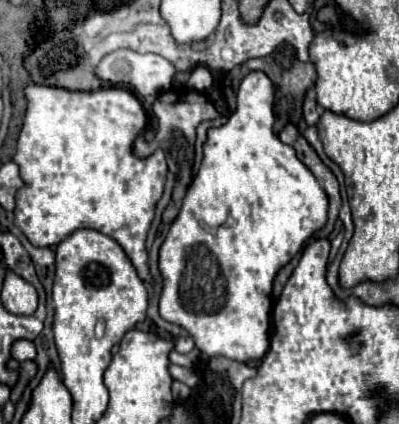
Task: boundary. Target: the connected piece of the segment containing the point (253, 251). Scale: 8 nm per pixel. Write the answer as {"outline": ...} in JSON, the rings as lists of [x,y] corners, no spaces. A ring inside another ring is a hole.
{"outline":[[[251,71],[251,73],[241,81],[241,87],[239,87],[239,93],[237,93],[237,109],[231,113],[231,117],[227,119],[227,123],[223,123],[223,125],[219,125],[219,127],[211,127],[211,129],[207,131],[207,141],[205,141],[205,145],[203,145],[203,161],[201,161],[201,167],[199,167],[195,179],[191,181],[191,185],[189,185],[185,197],[183,197],[183,205],[181,205],[181,209],[179,209],[179,215],[177,215],[177,219],[173,221],[173,225],[171,225],[171,229],[169,229],[169,233],[167,233],[165,241],[163,241],[163,245],[161,245],[161,249],[159,249],[159,271],[161,271],[161,275],[163,275],[163,293],[161,293],[161,301],[159,301],[159,313],[161,313],[161,317],[163,317],[165,321],[177,323],[179,327],[187,329],[189,335],[193,337],[197,349],[199,349],[201,353],[209,355],[209,357],[213,357],[213,355],[223,355],[223,357],[227,357],[227,359],[245,363],[245,361],[257,361],[257,359],[261,359],[261,357],[267,353],[267,349],[269,349],[269,333],[267,333],[267,331],[269,331],[269,321],[271,321],[271,285],[273,285],[273,277],[277,275],[277,271],[279,271],[283,265],[287,265],[287,263],[293,259],[293,255],[297,255],[297,253],[305,247],[305,243],[309,241],[309,237],[311,237],[317,229],[321,229],[321,227],[325,225],[325,221],[327,221],[327,193],[325,193],[325,189],[321,187],[321,181],[319,181],[319,179],[317,179],[317,177],[315,177],[315,175],[313,175],[313,173],[297,159],[297,155],[295,155],[295,151],[293,151],[291,145],[283,145],[283,143],[279,141],[279,137],[273,135],[273,123],[275,123],[275,115],[273,115],[273,83],[269,83],[269,77],[267,77],[263,71]],[[229,217],[235,221],[235,226],[219,227],[219,225],[227,223]],[[211,227],[219,227],[215,235],[211,235],[211,231],[209,231]],[[217,239],[226,239],[226,246],[217,246]]]}

